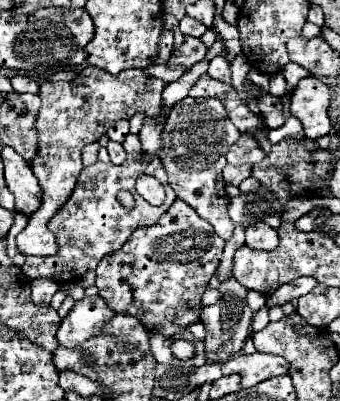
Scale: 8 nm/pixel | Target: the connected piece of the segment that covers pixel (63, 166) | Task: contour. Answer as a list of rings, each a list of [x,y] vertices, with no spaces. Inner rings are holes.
[[[87,65],[73,81],[59,83],[43,83],[41,85],[41,109],[37,115],[37,131],[39,131],[39,149],[33,159],[33,173],[43,187],[43,207],[29,217],[27,227],[17,235],[17,247],[23,255],[55,255],[57,243],[55,235],[47,229],[49,219],[67,203],[79,171],[81,171],[81,149],[89,143],[99,141],[107,129],[121,121],[131,119],[135,113],[143,113],[143,153],[159,155],[161,151],[161,129],[165,125],[165,109],[161,103],[161,93],[165,89],[165,81],[157,77],[147,77],[141,69],[127,69],[119,75],[111,75],[99,67]]]

